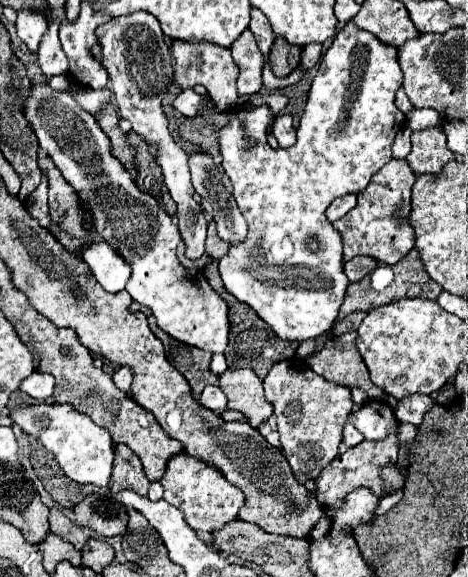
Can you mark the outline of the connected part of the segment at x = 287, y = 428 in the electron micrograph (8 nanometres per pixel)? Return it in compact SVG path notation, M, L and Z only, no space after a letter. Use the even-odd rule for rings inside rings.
M297 358L277 362L265 376L263 386L267 400L275 408L281 450L291 464L295 478L301 484L317 478L321 468L325 468L339 454L343 426L347 416L353 412L349 388L337 386L335 382L329 382L323 376L311 372L311 368Z

